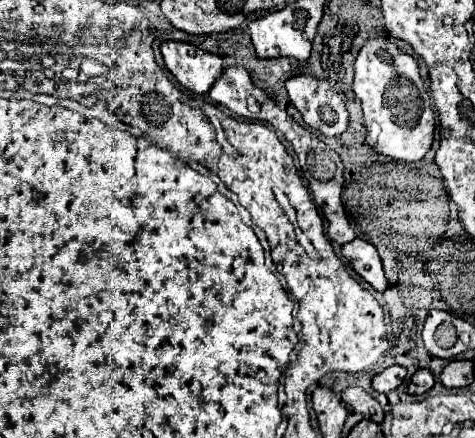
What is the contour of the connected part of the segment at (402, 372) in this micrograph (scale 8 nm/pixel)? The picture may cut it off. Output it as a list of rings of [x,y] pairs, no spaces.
[[[390,366],[390,368],[386,368],[384,372],[380,372],[380,374],[376,374],[372,378],[372,388],[376,392],[388,394],[390,390],[394,390],[394,388],[398,388],[402,384],[404,376],[406,376],[406,368],[402,368],[402,366]]]

